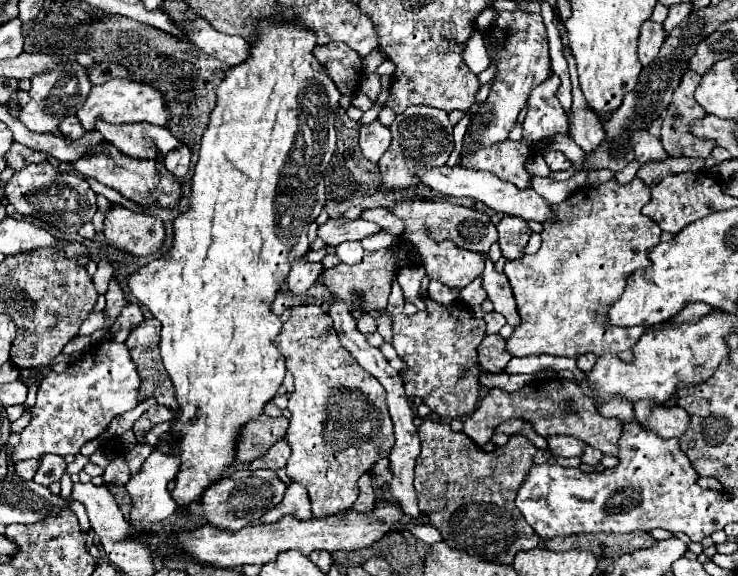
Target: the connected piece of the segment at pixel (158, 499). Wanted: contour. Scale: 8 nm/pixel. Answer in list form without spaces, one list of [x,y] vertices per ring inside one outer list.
[[[156,447],[152,449],[150,457],[144,461],[144,467],[138,475],[132,475],[132,479],[126,485],[126,491],[132,497],[132,509],[130,509],[130,525],[136,531],[152,531],[152,527],[158,521],[168,519],[176,511],[176,501],[168,493],[168,483],[178,473],[178,459],[174,459],[174,453],[162,455]]]

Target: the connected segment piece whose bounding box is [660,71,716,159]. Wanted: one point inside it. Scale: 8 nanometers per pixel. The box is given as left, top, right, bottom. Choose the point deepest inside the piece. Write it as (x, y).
(676, 139)

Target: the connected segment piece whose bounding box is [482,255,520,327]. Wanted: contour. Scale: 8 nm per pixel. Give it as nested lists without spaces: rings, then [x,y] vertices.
[[[484,255],[484,271],[482,271],[482,285],[488,293],[488,299],[492,301],[494,305],[494,311],[504,315],[506,323],[516,327],[520,323],[520,315],[518,315],[518,309],[516,309],[516,303],[514,303],[514,295],[510,291],[510,283],[506,279],[504,273],[498,273],[494,269],[494,263],[488,255]]]

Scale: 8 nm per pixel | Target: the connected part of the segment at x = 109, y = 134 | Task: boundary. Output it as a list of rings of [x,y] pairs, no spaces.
[[[104,121],[96,123],[96,131],[104,135],[108,143],[118,147],[118,151],[136,159],[154,159],[154,147],[162,159],[178,147],[178,139],[166,129],[152,123],[126,123],[110,125]]]

